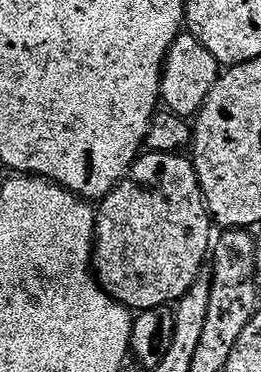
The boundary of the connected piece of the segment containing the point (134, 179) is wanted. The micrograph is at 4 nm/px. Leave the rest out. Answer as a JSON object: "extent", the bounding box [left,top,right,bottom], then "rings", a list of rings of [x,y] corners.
{"extent":[97,152,212,312],"rings":[[[158,152],[158,162],[156,162],[154,166],[146,166],[146,170],[142,170],[142,166],[131,166],[128,171],[128,176],[122,178],[121,182],[114,187],[114,190],[111,191],[97,207],[97,219],[102,221],[102,246],[110,246],[110,250],[106,250],[100,255],[100,262],[102,262],[100,273],[106,277],[106,282],[109,283],[108,286],[111,287],[113,293],[121,296],[127,307],[133,308],[138,312],[156,310],[165,307],[167,304],[177,303],[179,299],[183,298],[185,294],[190,291],[190,287],[193,286],[195,282],[199,281],[200,274],[198,274],[198,269],[201,268],[202,261],[204,261],[205,258],[207,261],[208,255],[212,250],[212,240],[210,244],[212,219],[202,199],[202,192],[198,186],[198,179],[188,173],[187,163],[185,166],[177,156],[178,154],[174,152]]]}

